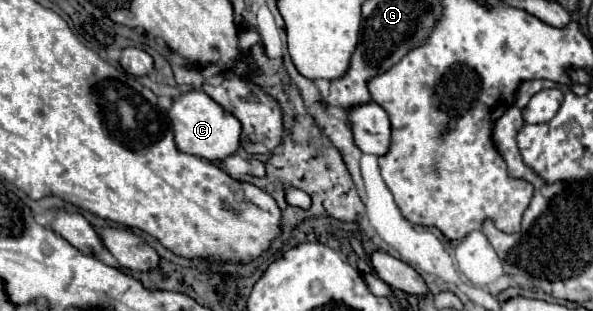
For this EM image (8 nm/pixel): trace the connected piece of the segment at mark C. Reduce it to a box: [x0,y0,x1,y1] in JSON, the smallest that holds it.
[169,89,241,161]

